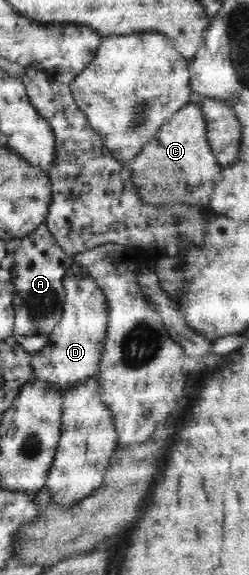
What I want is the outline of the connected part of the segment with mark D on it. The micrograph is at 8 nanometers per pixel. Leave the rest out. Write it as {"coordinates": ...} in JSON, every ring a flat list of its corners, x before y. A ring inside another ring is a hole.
{"coordinates":[[73,262,65,270,63,288,66,298,60,322,51,332,49,343,41,351,31,352,31,373,35,372,36,375,31,380,51,383,61,390,61,394,83,378,97,375,108,327,105,292,89,275,89,271]]}

